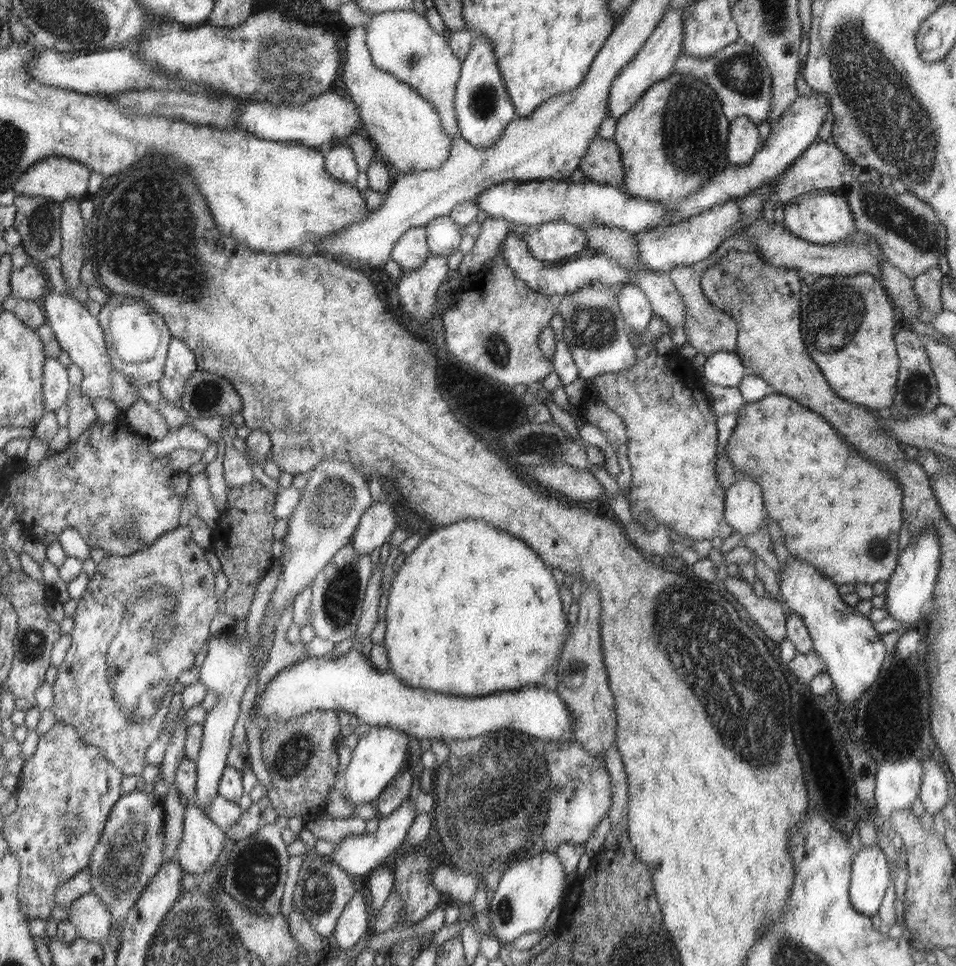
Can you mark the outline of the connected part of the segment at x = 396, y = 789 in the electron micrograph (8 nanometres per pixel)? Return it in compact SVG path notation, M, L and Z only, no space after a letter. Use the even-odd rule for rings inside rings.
M406 767L406 772L397 777L378 797L378 800L375 800L372 805L375 818L386 818L398 810L398 807L410 796L412 784L414 784L412 767Z

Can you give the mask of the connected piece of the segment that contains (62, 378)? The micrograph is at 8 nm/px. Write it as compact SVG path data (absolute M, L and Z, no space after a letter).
M46 358L45 363L45 391L44 404L46 412L56 412L60 407L67 405L70 382L67 367L59 362L58 358Z

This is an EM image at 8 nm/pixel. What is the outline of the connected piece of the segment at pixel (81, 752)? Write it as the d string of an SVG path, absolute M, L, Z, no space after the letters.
M68 723L56 724L39 736L36 752L24 761L18 780L19 810L5 818L2 830L13 848L13 854L22 862L21 902L31 919L51 918L54 897L58 890L89 866L95 847L101 840L109 813L120 796L120 778L123 771L114 766L92 743L86 743L77 727Z

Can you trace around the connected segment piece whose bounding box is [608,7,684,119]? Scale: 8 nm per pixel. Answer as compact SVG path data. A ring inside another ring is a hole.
M684 7L672 9L662 17L654 28L653 34L638 50L638 54L632 61L622 70L622 73L614 80L610 86L610 97L608 98L608 114L614 118L620 118L624 113L628 113L641 97L644 96L645 90L664 78L674 74L674 62L680 56L682 50L682 40L684 40Z

